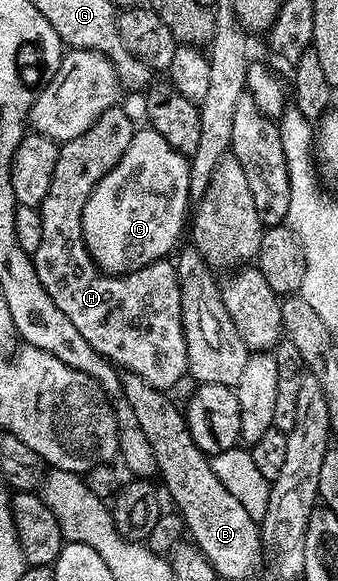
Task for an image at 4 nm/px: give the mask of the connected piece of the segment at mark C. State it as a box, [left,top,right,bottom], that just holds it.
[81,128,193,276]

